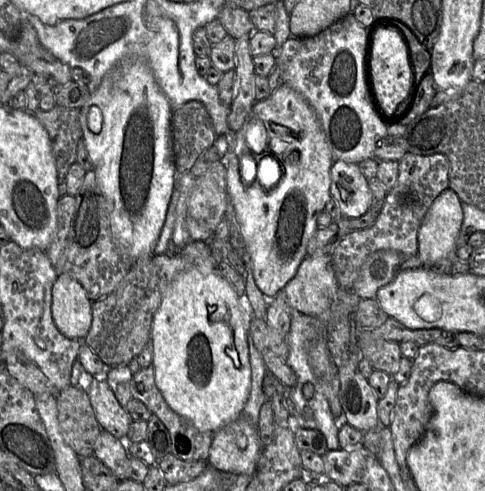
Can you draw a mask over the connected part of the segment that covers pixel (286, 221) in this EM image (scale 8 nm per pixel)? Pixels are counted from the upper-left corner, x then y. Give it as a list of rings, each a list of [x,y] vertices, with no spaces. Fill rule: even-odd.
[[[285,83],[266,99],[256,101],[252,110],[252,119],[254,119],[253,122],[247,119],[244,124],[244,126],[247,126],[245,140],[249,148],[249,131],[252,130],[253,135],[255,135],[255,131],[261,131],[261,127],[265,128],[266,123],[275,124],[275,122],[279,122],[284,124],[285,126],[283,127],[286,127],[291,134],[291,136],[282,135],[285,139],[284,142],[289,143],[289,153],[286,154],[284,151],[280,157],[277,156],[282,171],[274,187],[265,189],[257,181],[256,192],[253,192],[253,198],[247,198],[246,191],[242,191],[240,186],[240,180],[243,180],[241,176],[242,164],[239,164],[236,154],[229,150],[228,137],[226,135],[219,137],[213,146],[216,147],[220,160],[226,169],[226,185],[229,201],[233,204],[235,216],[240,227],[240,234],[252,262],[253,278],[258,289],[271,301],[293,280],[302,261],[307,257],[308,243],[318,229],[317,217],[324,211],[326,203],[331,198],[330,172],[335,159],[315,110],[299,92]]]

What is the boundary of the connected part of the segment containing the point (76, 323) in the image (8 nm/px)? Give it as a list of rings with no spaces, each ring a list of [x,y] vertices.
[[[58,273],[52,287],[51,312],[58,330],[67,338],[83,340],[91,326],[92,301],[68,273]]]

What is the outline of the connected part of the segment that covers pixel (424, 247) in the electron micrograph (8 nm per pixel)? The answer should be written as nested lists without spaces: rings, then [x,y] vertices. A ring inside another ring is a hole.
[[[446,189],[429,208],[418,232],[417,255],[424,266],[455,252],[462,226],[462,204],[453,190]]]

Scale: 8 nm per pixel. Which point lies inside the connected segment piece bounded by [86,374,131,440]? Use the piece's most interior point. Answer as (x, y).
(111, 416)

